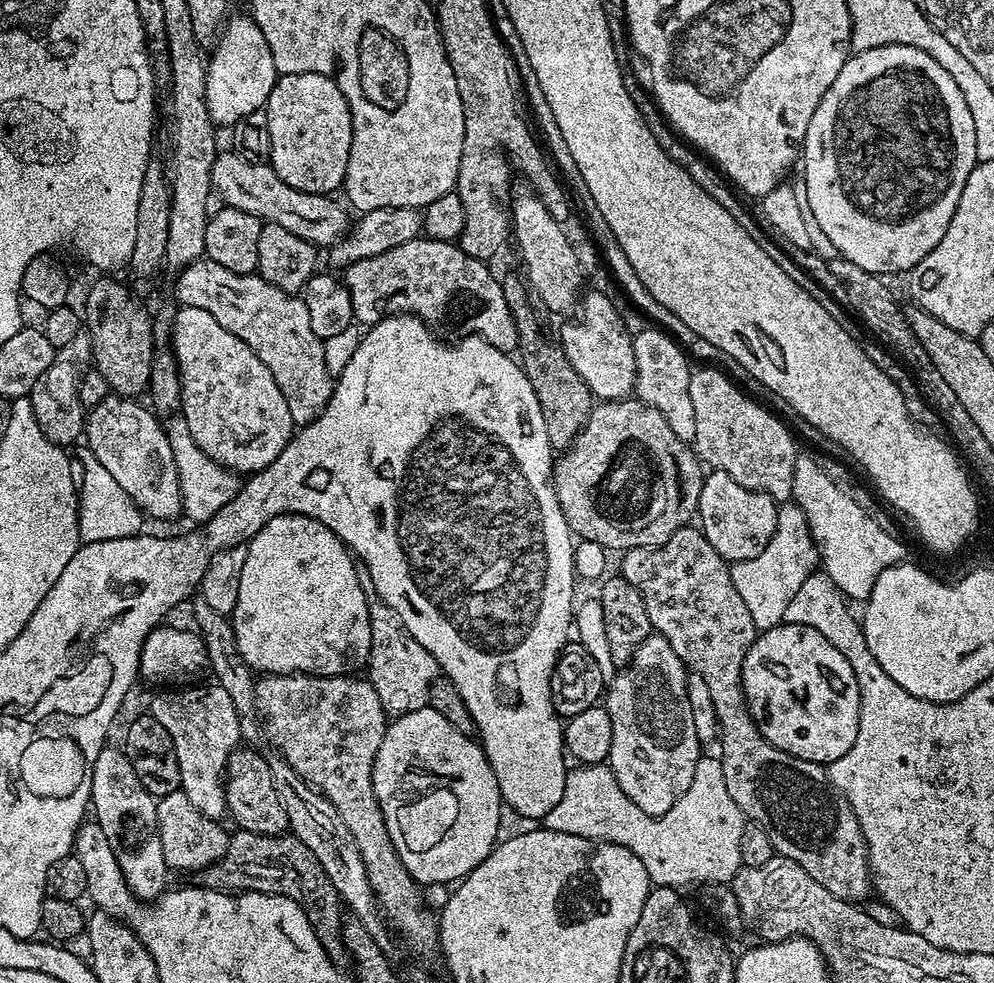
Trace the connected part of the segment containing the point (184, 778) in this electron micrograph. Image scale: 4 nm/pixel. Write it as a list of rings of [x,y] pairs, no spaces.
[[[215,682],[204,684],[201,688],[197,686],[180,686],[175,690],[160,690],[156,697],[152,700],[152,708],[150,715],[158,722],[162,722],[162,726],[166,726],[166,734],[170,734],[170,742],[174,742],[174,754],[178,754],[178,770],[180,771],[180,791],[186,794],[186,798],[190,798],[190,802],[194,802],[194,806],[198,806],[198,810],[202,810],[202,814],[206,814],[211,820],[220,820],[227,813],[228,803],[226,802],[226,794],[224,793],[224,771],[228,765],[230,754],[241,743],[240,719],[238,718],[238,710],[234,710],[234,698],[230,698],[230,694],[226,694],[226,690],[222,690],[222,686]]]

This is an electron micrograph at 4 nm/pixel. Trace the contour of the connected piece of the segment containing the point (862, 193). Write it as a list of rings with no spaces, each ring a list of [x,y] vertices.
[[[878,46],[874,50],[866,50],[849,55],[848,61],[838,70],[838,78],[826,90],[822,102],[818,102],[818,110],[814,110],[814,118],[810,118],[810,126],[804,135],[802,145],[802,164],[804,160],[804,188],[802,196],[806,201],[806,212],[811,223],[837,248],[843,259],[854,262],[854,266],[862,266],[862,270],[885,274],[884,272],[907,273],[938,242],[942,242],[942,234],[946,234],[946,226],[950,226],[950,218],[954,218],[954,210],[958,206],[958,198],[962,198],[962,186],[966,186],[966,178],[970,178],[970,170],[977,166],[976,135],[974,134],[974,118],[970,118],[970,106],[966,106],[966,98],[962,90],[958,90],[954,78],[930,58],[922,50],[914,46]]]

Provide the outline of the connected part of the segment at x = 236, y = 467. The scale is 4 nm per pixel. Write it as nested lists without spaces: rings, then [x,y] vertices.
[[[197,308],[175,309],[172,317],[172,333],[170,348],[175,353],[177,370],[180,374],[180,408],[186,426],[190,430],[190,438],[202,451],[225,468],[237,474],[261,472],[284,447],[292,440],[294,425],[290,418],[290,406],[286,406],[286,398],[282,398],[282,390],[278,390],[278,382],[274,382],[274,374],[262,366],[262,358],[242,342],[230,330],[218,326],[207,310]]]

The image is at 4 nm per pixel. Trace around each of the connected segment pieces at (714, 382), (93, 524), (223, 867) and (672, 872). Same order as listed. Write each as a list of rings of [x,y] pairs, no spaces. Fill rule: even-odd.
[[[697,367],[690,378],[697,456],[709,469],[730,474],[734,482],[764,492],[777,502],[787,501],[792,495],[794,462],[798,455],[787,426],[716,368]]]
[[[87,446],[81,447],[80,464],[78,460],[78,530],[83,543],[110,542],[110,538],[130,538],[139,536],[145,531],[146,517],[118,486],[118,481],[106,471],[106,466],[94,458]],[[81,468],[81,472],[80,472]]]
[[[233,831],[228,837],[226,854],[222,854],[218,862],[199,873],[198,880],[203,887],[212,888],[216,892],[269,892],[275,896],[289,896],[291,900],[298,902],[298,906],[302,906],[310,926],[314,926],[314,934],[318,934],[318,942],[322,942],[328,957],[338,965],[343,965],[349,959],[348,951],[340,937],[340,892],[330,886],[326,870],[322,870],[318,858],[310,854],[307,846],[302,846],[297,836]]]
[[[704,754],[695,767],[689,790],[662,816],[651,816],[638,810],[638,806],[634,806],[634,802],[630,802],[630,798],[622,794],[622,786],[618,786],[607,763],[585,764],[569,771],[566,790],[562,790],[558,806],[554,806],[554,810],[544,816],[542,824],[543,827],[562,834],[574,834],[578,838],[591,840],[611,840],[618,846],[626,846],[626,850],[630,850],[630,854],[634,854],[634,858],[638,858],[638,862],[646,866],[646,874],[653,885],[680,890],[683,889],[683,884],[731,883],[742,867],[739,839],[745,822],[744,813],[726,788],[719,757]]]

